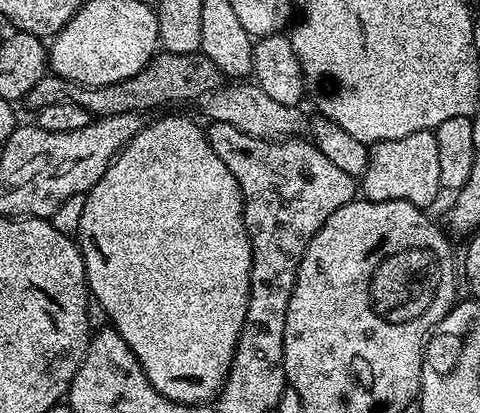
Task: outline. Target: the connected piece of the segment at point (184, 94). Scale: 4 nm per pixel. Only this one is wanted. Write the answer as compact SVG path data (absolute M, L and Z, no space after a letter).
M160 51L150 59L145 69L138 71L138 75L130 75L130 79L109 85L79 85L55 75L46 75L30 87L26 105L29 105L29 110L35 111L42 107L55 107L58 103L74 103L92 114L93 118L127 113L148 115L151 109L167 110L164 109L167 105L188 105L191 101L192 104L199 103L207 93L213 93L221 85L222 74L204 53L174 55Z

